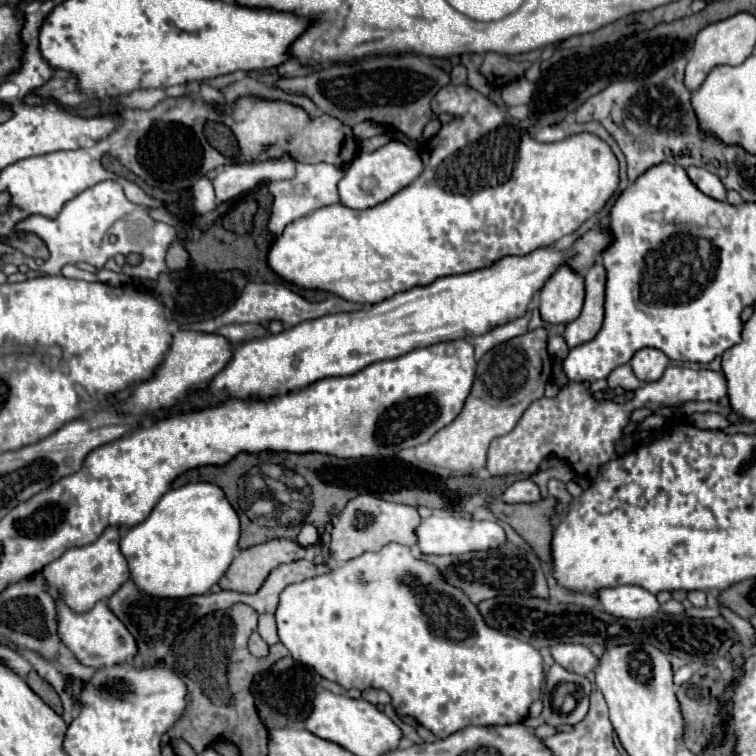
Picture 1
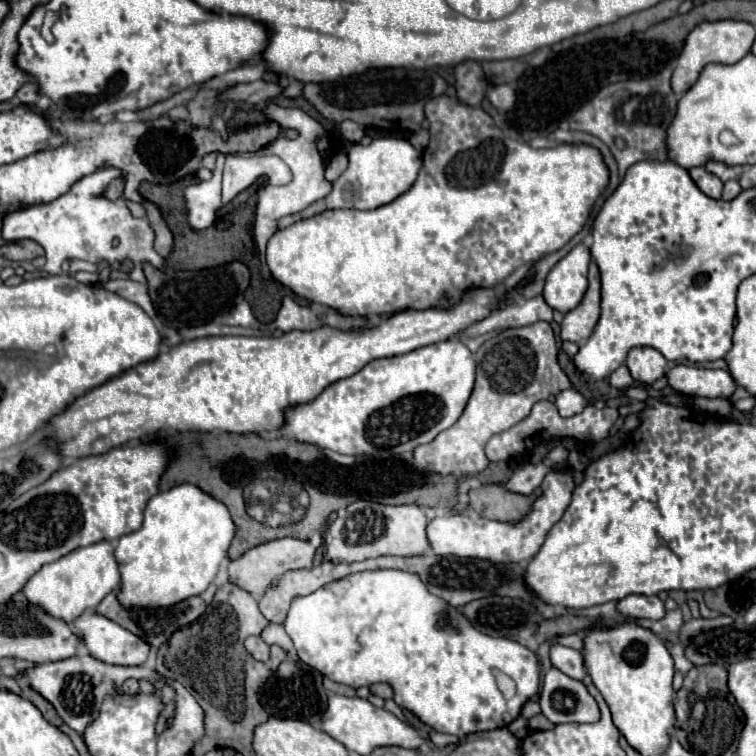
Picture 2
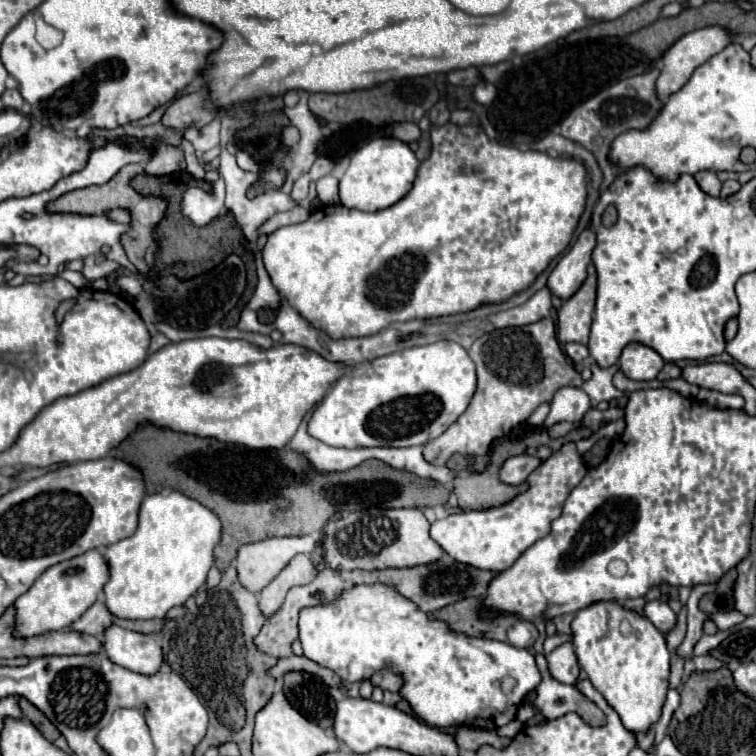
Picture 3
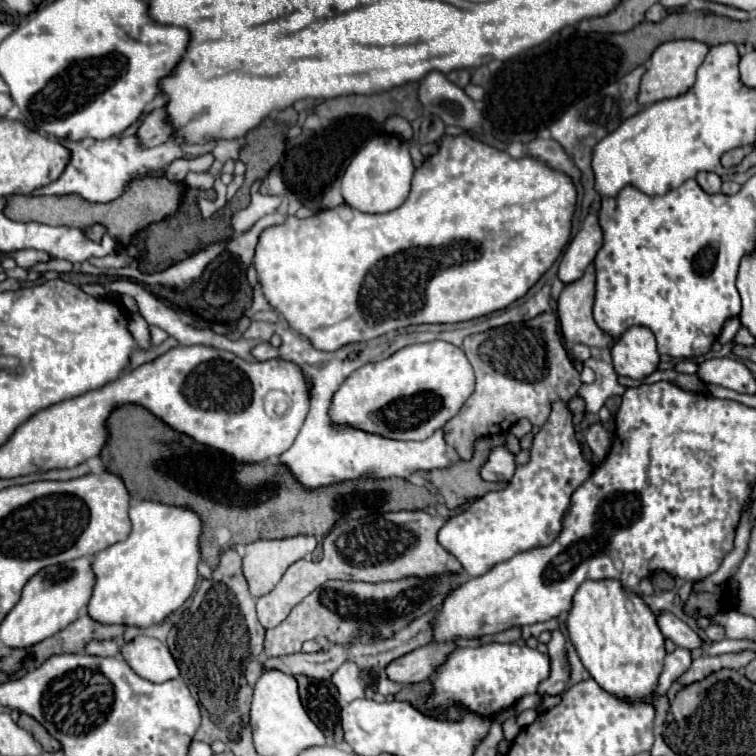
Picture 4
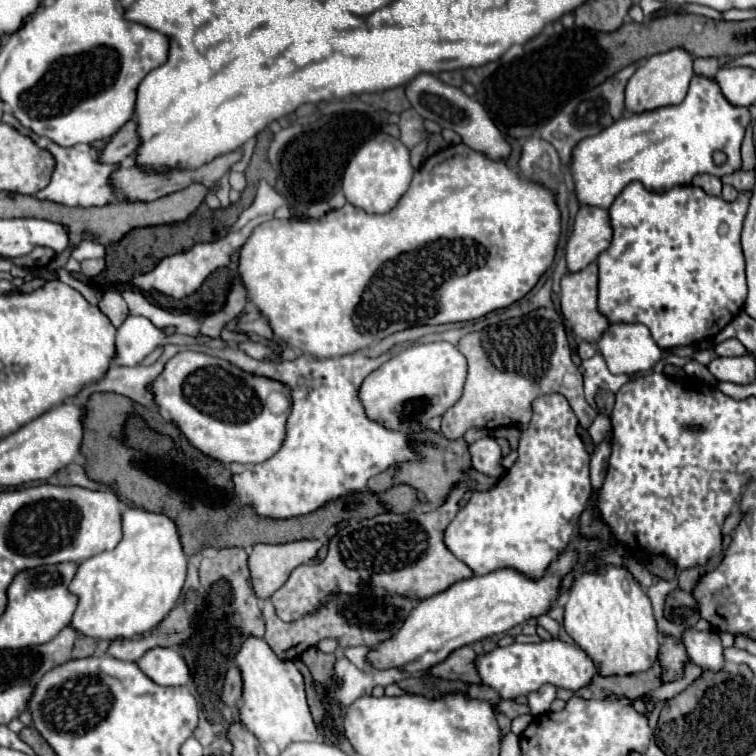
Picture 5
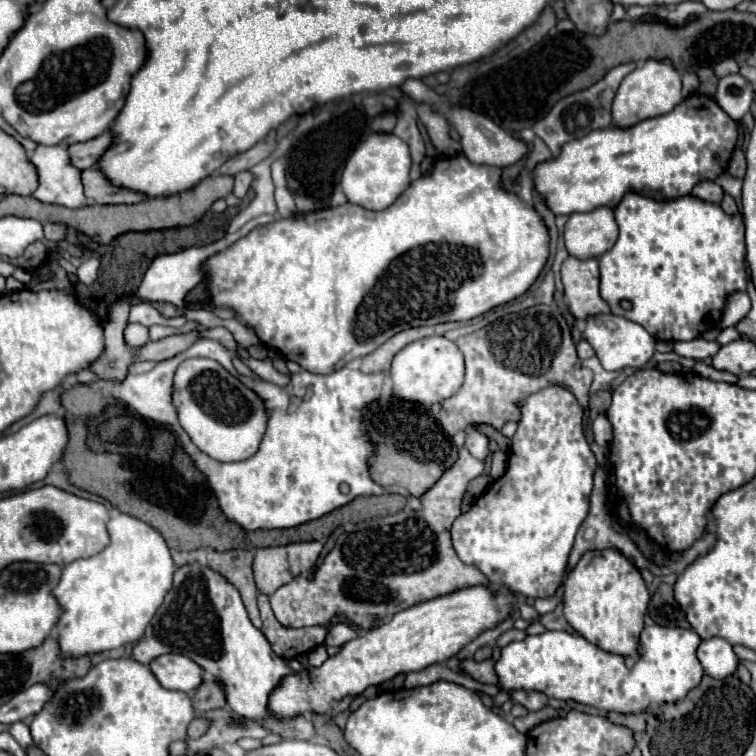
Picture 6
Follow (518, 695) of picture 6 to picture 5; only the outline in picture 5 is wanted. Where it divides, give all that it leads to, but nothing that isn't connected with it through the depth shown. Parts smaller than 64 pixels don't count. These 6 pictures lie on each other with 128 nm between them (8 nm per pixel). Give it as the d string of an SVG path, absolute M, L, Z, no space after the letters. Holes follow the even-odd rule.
M550 684L528 694L528 706L532 710L532 716L542 716L542 714L550 712L550 704L554 702L554 698L556 698L556 688Z

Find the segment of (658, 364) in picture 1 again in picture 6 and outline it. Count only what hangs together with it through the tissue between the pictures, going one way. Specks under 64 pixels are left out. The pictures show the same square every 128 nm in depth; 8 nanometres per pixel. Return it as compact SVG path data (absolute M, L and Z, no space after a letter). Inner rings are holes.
M596 314L586 320L584 338L594 348L600 364L606 370L622 370L622 368L642 368L654 354L654 338L636 322L626 320L616 314Z

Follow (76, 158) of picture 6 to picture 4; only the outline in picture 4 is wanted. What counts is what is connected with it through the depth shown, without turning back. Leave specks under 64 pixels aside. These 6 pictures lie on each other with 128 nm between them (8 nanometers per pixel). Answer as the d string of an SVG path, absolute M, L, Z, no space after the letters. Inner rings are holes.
M158 108L152 114L144 116L136 136L140 136L140 140L144 140L144 144L148 144L148 148L160 146L172 136L172 130L170 130L170 126L166 124L164 118L166 118L164 108Z

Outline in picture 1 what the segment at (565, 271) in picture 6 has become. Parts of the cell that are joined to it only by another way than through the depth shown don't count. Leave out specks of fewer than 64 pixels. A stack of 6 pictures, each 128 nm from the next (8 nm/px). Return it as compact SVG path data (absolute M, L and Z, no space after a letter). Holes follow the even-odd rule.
M594 264L584 272L586 280L586 302L580 316L566 324L564 338L570 348L588 342L596 336L604 318L604 266Z

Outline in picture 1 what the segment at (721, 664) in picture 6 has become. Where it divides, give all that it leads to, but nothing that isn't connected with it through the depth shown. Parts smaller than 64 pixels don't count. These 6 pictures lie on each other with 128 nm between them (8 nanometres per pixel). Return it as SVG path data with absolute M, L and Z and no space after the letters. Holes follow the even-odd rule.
M618 586L598 592L598 598L604 606L604 612L620 618L644 618L654 616L660 608L654 594L640 586Z

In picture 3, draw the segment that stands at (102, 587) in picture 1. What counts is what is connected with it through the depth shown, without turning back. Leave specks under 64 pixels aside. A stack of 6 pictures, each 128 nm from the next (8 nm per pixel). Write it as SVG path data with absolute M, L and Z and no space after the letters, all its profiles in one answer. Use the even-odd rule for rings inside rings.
M88 550L76 558L50 566L26 594L16 602L16 632L20 636L42 636L44 632L56 632L76 622L98 598L98 592L108 580L108 566L98 550Z

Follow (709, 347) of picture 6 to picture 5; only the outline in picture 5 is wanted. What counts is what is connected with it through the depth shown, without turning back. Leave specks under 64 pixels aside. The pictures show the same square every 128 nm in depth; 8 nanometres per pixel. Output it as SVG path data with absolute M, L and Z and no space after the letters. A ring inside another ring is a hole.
M730 338L730 340L724 340L724 342L716 344L714 352L718 356L742 356L742 354L748 354L748 350L736 338Z

